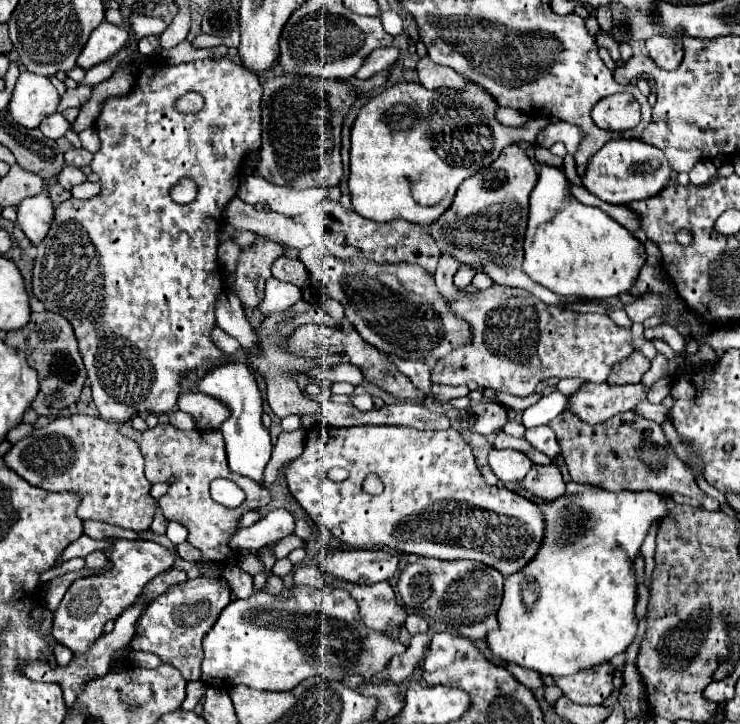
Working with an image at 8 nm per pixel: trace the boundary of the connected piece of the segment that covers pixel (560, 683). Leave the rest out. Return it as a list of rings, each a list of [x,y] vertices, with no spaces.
[[[598,664],[596,668],[576,672],[576,676],[554,678],[554,682],[572,702],[596,706],[612,694],[612,676],[614,668],[610,664]]]

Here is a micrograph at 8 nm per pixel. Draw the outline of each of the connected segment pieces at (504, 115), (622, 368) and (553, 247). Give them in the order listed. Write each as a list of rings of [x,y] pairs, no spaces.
[[[500,108],[500,110],[496,110],[495,116],[502,125],[511,127],[524,126],[530,120],[530,116],[522,114],[514,108]]]
[[[632,352],[628,358],[616,362],[610,370],[608,384],[638,384],[640,378],[650,370],[650,360],[642,352]]]
[[[544,166],[540,170],[538,184],[530,194],[530,218],[524,238],[524,262],[522,262],[522,270],[536,284],[548,288],[554,294],[574,296],[580,300],[614,298],[624,292],[630,292],[630,288],[638,280],[644,262],[646,262],[646,248],[644,244],[640,244],[640,240],[632,236],[632,232],[628,232],[600,208],[578,204],[570,196],[566,176],[558,168]]]

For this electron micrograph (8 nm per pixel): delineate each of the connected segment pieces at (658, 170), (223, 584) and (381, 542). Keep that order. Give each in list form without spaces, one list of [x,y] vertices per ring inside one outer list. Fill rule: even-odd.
[[[638,138],[630,140],[610,140],[600,148],[596,154],[592,154],[592,160],[588,162],[588,168],[584,176],[580,176],[582,186],[598,196],[604,202],[610,204],[628,204],[634,200],[644,200],[648,196],[656,196],[668,182],[670,182],[670,164],[656,146],[648,146]]]
[[[200,576],[196,580],[186,580],[182,584],[170,586],[164,594],[154,598],[144,616],[136,620],[136,634],[130,642],[134,650],[144,650],[156,654],[164,664],[170,664],[180,670],[184,680],[200,680],[202,664],[202,638],[214,626],[220,612],[230,604],[232,590],[226,580],[214,580]]]
[[[320,422],[306,430],[304,454],[286,466],[286,482],[292,496],[310,518],[322,530],[352,548],[372,550],[376,546],[440,560],[478,560],[508,576],[534,558],[544,536],[540,508],[508,488],[486,484],[476,466],[470,444],[452,428],[442,432],[424,432],[404,426],[328,428]],[[330,468],[346,470],[348,478],[344,482],[330,480],[326,474]],[[370,472],[378,474],[384,482],[384,492],[380,496],[362,490],[362,482]]]

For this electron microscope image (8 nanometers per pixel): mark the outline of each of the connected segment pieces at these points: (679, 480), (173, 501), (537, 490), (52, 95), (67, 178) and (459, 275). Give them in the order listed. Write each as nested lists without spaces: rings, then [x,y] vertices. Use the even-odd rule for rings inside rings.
[[[634,412],[616,414],[602,426],[590,428],[572,428],[572,424],[564,416],[558,416],[548,426],[556,432],[568,474],[574,482],[596,484],[614,492],[654,490],[664,494],[678,492],[692,498],[706,496],[698,488],[692,470],[686,468],[686,464],[674,454],[672,446],[664,436],[662,426],[652,420],[640,418]]]
[[[130,424],[120,426],[120,432],[134,440],[140,446],[140,452],[146,460],[146,478],[148,482],[168,482],[170,476],[178,476],[178,482],[170,484],[168,492],[158,500],[162,514],[166,520],[178,522],[188,530],[188,542],[196,546],[204,562],[214,562],[214,564],[224,564],[226,558],[232,554],[228,542],[230,538],[240,530],[238,522],[244,512],[258,510],[270,504],[272,496],[270,490],[262,484],[256,484],[254,480],[248,480],[246,476],[238,476],[230,472],[228,462],[226,462],[226,450],[224,450],[224,438],[220,436],[218,430],[178,430],[172,424],[158,424],[154,428],[146,428],[144,432],[134,430]],[[214,478],[230,478],[236,482],[244,492],[246,500],[240,508],[236,510],[226,510],[218,502],[210,498],[210,482]]]
[[[552,462],[548,466],[534,466],[524,480],[518,482],[524,490],[532,492],[544,500],[556,500],[566,494],[566,484],[562,480],[562,468]]]
[[[22,72],[14,86],[8,112],[20,126],[38,128],[46,116],[56,112],[58,102],[60,94],[46,76]]]
[[[66,166],[62,172],[60,172],[60,184],[64,186],[64,188],[72,188],[72,186],[76,186],[76,184],[82,184],[82,182],[86,182],[88,180],[88,176],[80,170],[80,168],[76,168],[76,166]]]
[[[462,264],[462,266],[460,266],[460,270],[458,270],[458,272],[456,272],[456,276],[454,276],[454,284],[456,284],[458,288],[468,286],[468,284],[472,282],[474,274],[476,274],[476,270],[474,270],[474,268],[468,268],[466,264]]]

